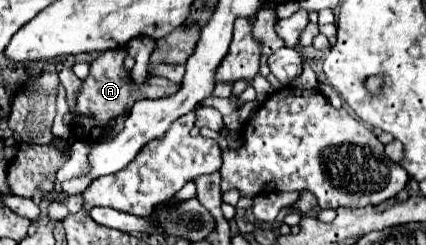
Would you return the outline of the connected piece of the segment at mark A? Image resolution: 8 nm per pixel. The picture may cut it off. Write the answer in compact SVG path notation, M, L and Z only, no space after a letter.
M117 48L117 50L103 52L91 62L89 76L83 80L77 92L77 110L75 110L77 118L73 126L75 140L87 140L89 144L95 144L111 130L113 120L123 116L137 100L165 98L175 92L171 90L173 88L171 80L161 78L161 76L147 76L143 84L135 84L123 66L123 60L125 60L125 48Z

